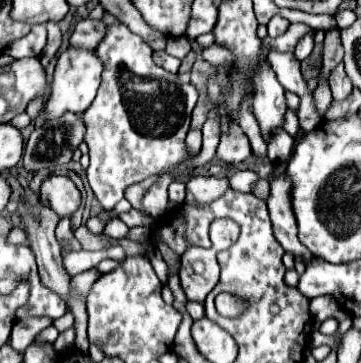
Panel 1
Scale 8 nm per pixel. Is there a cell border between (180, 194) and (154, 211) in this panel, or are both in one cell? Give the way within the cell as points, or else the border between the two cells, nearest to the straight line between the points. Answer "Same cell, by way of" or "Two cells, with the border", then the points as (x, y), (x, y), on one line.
Two cells, with the border (168, 203), (167, 189), (168, 186), (175, 179)

